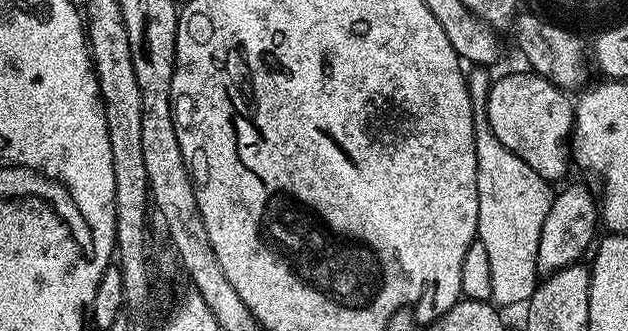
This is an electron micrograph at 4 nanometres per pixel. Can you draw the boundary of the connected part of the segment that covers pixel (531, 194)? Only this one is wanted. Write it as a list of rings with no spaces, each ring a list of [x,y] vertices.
[[[475,66],[466,73],[467,89],[473,110],[473,130],[475,131],[475,149],[477,150],[477,194],[479,195],[479,209],[477,222],[479,230],[477,239],[485,244],[489,254],[490,279],[492,282],[491,300],[496,305],[522,305],[529,296],[527,275],[533,272],[533,256],[530,251],[519,248],[519,220],[542,218],[549,214],[549,206],[553,199],[553,192],[548,181],[543,180],[513,150],[501,146],[497,134],[487,121],[487,99],[493,83],[488,69]]]

